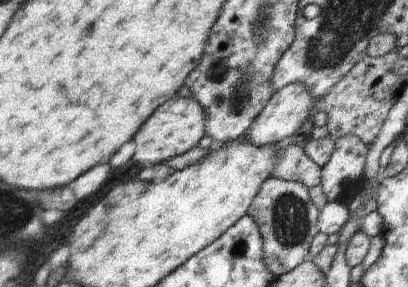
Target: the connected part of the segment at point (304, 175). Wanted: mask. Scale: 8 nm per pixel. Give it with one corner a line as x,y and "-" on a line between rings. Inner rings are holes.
278,145
276,167
272,178
300,182
308,189
316,187
321,182
321,167
316,165
298,145

